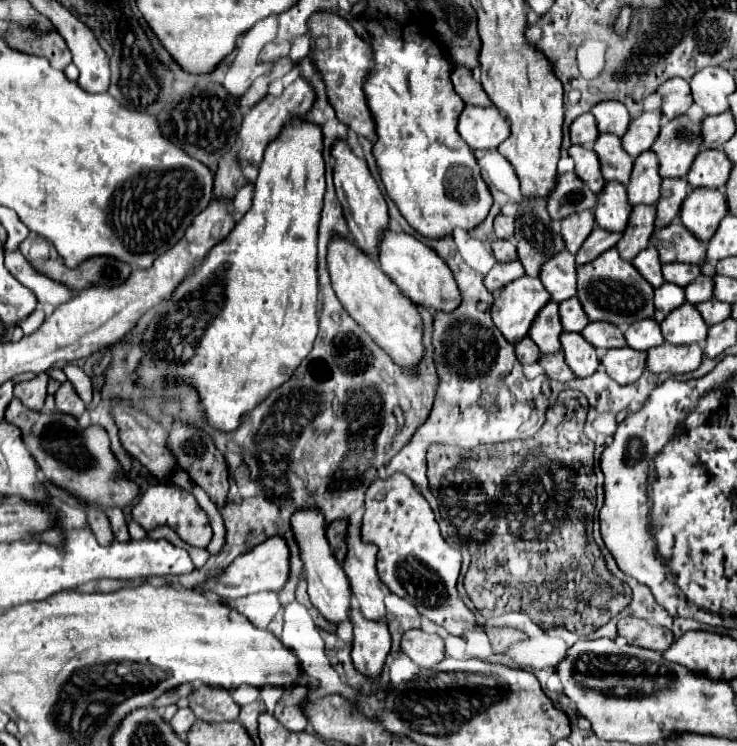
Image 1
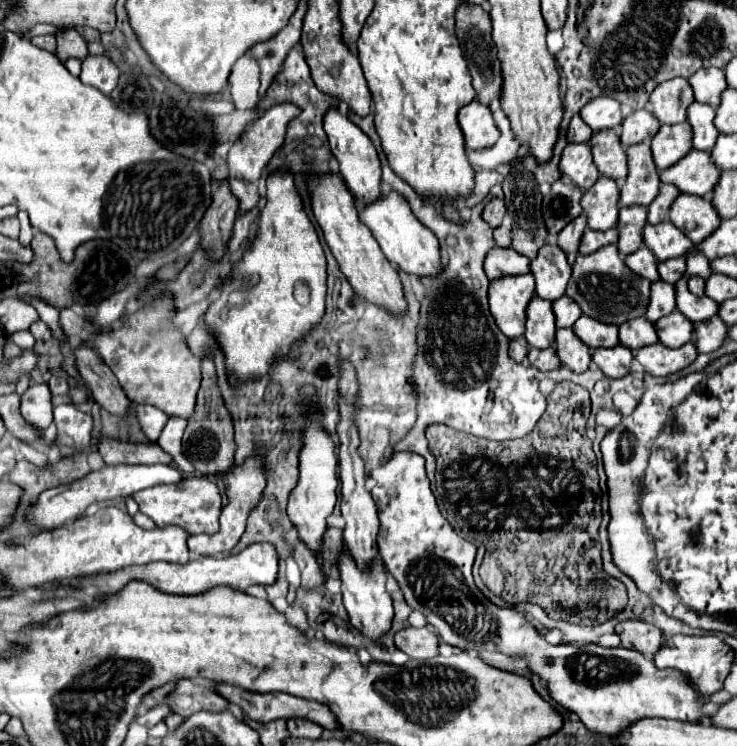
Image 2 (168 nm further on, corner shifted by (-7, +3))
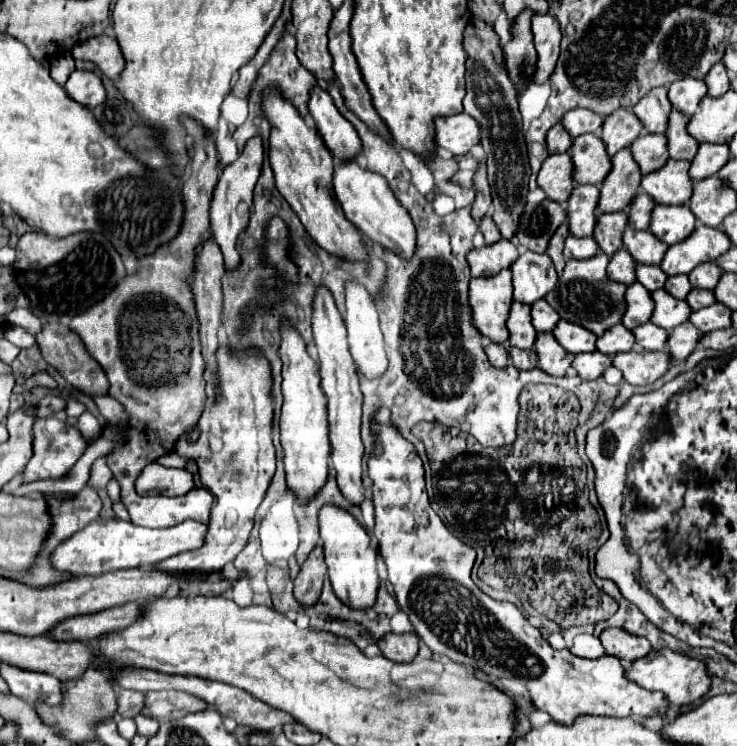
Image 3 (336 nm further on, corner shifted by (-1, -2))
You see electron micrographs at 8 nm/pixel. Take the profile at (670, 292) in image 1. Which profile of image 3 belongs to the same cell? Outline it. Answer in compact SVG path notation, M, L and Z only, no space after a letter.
M642 284L626 286L624 298L626 298L626 312L622 316L622 324L628 330L650 322L650 312L652 312L650 294L646 292L646 288L642 288Z

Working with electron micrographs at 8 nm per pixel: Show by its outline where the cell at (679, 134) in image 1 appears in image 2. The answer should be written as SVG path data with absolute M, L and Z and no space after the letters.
M688 121L678 125L662 125L650 143L656 167L664 171L676 165L680 157L688 155L688 151L692 151L692 135L692 125Z

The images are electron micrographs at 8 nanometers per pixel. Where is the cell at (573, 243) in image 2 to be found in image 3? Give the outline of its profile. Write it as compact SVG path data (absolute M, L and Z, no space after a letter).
M562 224L562 226L554 232L554 236L550 238L550 244L548 244L548 250L546 250L546 254L552 258L554 268L556 268L558 274L564 270L564 264L566 264L566 260L564 260L564 256L562 256L566 236L568 236L568 228L566 228L566 224Z

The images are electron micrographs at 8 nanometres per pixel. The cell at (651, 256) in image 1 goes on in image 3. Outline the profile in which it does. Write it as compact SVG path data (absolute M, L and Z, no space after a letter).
M620 248L612 258L610 258L610 264L606 268L610 280L614 282L620 282L620 284L634 284L634 268L636 268L636 262L634 258L630 256L630 252L626 252L626 248Z

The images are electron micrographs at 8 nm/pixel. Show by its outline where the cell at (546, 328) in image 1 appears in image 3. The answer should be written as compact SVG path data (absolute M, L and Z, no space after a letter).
M512 302L506 326L510 332L510 338L508 338L510 346L516 346L516 348L532 348L534 346L536 330L530 324L530 306Z

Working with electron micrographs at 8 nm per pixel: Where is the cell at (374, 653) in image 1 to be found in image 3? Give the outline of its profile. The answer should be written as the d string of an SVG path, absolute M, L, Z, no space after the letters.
M332 504L324 506L318 512L318 524L320 524L320 538L324 546L324 558L330 574L332 588L336 596L350 604L352 608L366 608L374 604L376 590L378 590L378 574L376 574L376 548L370 546L370 536L360 526L360 522L346 510L336 508Z

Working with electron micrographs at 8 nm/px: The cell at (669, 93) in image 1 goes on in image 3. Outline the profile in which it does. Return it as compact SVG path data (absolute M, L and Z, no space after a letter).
M654 88L648 92L636 106L634 114L650 134L666 132L666 116L670 112L670 100L666 96L666 88Z

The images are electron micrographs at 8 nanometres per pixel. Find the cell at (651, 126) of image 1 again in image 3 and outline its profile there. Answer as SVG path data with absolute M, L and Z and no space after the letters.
M614 110L604 118L602 142L606 144L606 152L610 156L614 156L622 148L628 148L640 134L642 124L630 110Z

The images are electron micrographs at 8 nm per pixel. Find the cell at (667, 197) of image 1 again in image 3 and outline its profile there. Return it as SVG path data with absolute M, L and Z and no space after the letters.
M640 190L628 206L628 226L636 230L646 230L650 226L652 208L654 208L654 202L650 200L650 196L646 196L646 192Z

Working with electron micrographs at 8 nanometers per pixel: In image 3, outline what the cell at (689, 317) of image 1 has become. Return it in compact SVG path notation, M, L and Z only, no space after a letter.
M646 322L638 328L632 330L634 338L636 338L636 346L642 350L664 350L666 348L666 330Z

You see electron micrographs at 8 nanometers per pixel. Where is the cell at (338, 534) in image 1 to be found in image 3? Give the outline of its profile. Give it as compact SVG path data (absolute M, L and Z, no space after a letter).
M316 546L306 562L302 564L296 580L294 580L294 596L304 606L314 606L322 592L322 582L326 576L326 564L322 556L322 548Z

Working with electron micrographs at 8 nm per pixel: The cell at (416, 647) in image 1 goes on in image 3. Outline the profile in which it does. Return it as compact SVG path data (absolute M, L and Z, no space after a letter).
M414 632L410 634L384 634L378 642L378 648L382 656L386 656L392 662L410 662L418 654L418 636Z

